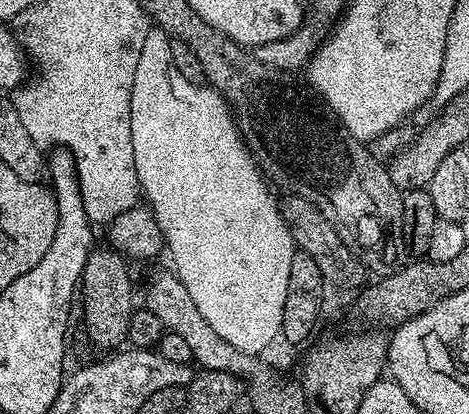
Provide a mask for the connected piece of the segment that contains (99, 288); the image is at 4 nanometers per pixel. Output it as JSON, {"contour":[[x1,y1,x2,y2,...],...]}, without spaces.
{"contour":[[102,244,87,256,87,264,79,283,80,301,85,301,85,322,89,325,89,338,101,350,116,351,127,342,127,324,135,309,133,282,129,279,127,259,124,254]]}

